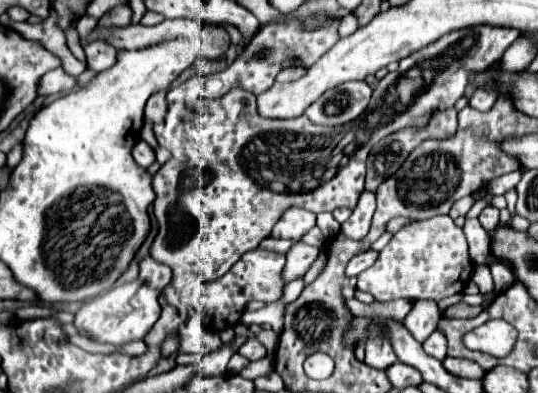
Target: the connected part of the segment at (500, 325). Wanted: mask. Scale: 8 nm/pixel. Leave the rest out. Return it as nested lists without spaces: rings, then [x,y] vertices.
[[[492,319],[462,337],[468,349],[486,351],[496,357],[506,357],[510,353],[510,347],[514,347],[514,339],[516,331],[504,319]]]

